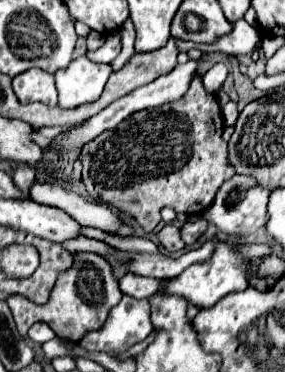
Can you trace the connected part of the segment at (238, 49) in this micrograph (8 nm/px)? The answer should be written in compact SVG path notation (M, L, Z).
M243 18L234 23L233 30L230 33L220 37L212 44L177 40L181 52L187 52L187 50L196 48L202 53L221 52L234 56L253 52L260 42L256 28Z

